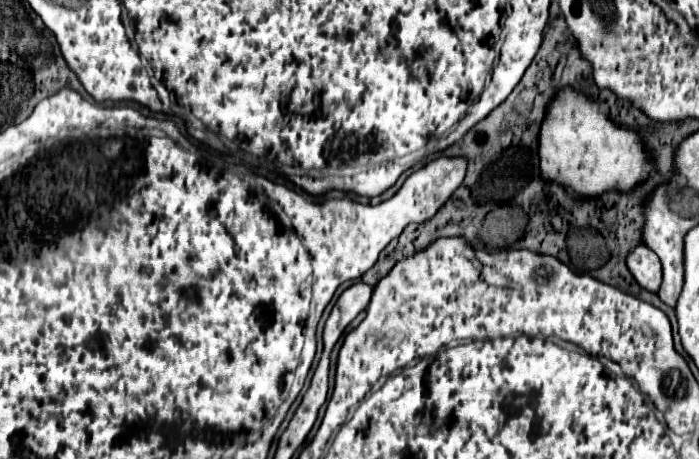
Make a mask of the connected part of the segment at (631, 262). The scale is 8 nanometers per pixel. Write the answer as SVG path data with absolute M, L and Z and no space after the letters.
M642 243L630 249L626 257L626 265L634 279L648 291L658 291L660 281L662 281L662 265L660 259Z

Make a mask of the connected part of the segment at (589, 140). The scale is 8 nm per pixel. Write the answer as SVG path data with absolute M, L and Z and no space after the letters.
M562 91L554 107L550 107L550 119L542 125L540 167L550 179L562 179L562 183L574 187L580 197L596 197L612 187L630 191L650 175L652 161L642 151L642 143L634 131L610 121L592 99L574 91Z

